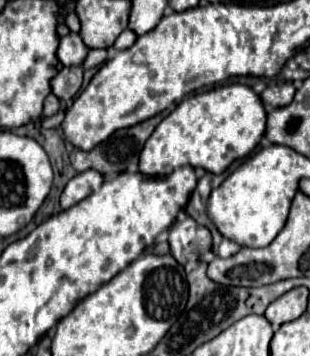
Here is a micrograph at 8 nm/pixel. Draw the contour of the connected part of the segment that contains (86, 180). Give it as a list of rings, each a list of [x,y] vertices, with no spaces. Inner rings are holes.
[[[84,171],[78,173],[76,177],[72,177],[68,181],[68,185],[64,187],[62,195],[60,195],[60,207],[62,209],[70,209],[72,205],[80,203],[82,199],[86,199],[90,193],[94,193],[100,185],[102,185],[102,175],[98,171]]]

